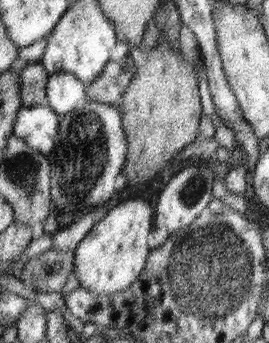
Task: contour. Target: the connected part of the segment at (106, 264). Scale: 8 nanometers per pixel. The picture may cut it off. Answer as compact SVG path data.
M131 199L113 207L75 249L74 268L79 287L89 288L95 296L113 296L137 282L152 251L149 233L155 229L155 217L149 199Z

